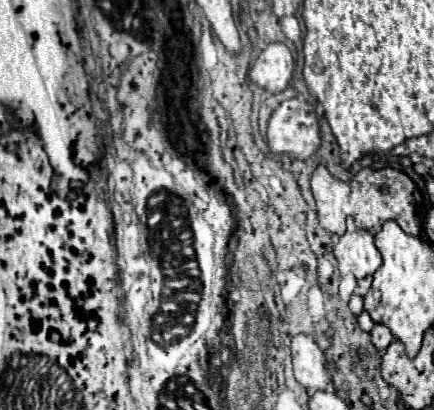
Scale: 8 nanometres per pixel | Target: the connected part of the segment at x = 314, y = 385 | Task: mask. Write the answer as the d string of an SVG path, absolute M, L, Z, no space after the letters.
M296 335L292 339L292 363L296 381L310 393L326 391L332 387L332 371L322 349L312 337Z

